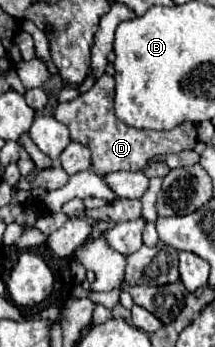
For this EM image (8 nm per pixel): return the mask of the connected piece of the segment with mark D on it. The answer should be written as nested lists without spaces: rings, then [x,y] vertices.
[[[103,75],[95,85],[79,95],[75,101],[65,101],[57,105],[57,121],[65,123],[71,139],[87,145],[91,149],[91,163],[97,175],[107,175],[111,171],[141,171],[149,159],[167,153],[181,153],[193,149],[197,143],[197,131],[193,123],[183,123],[171,131],[147,131],[135,129],[119,121],[113,113],[113,87],[115,81],[109,75]]]

